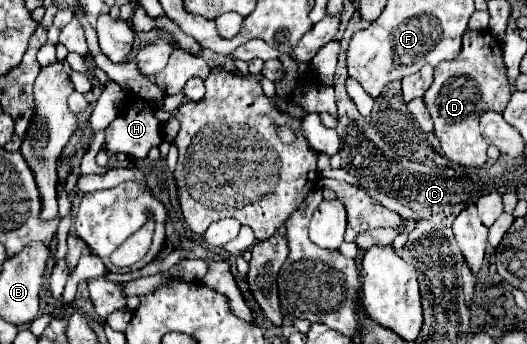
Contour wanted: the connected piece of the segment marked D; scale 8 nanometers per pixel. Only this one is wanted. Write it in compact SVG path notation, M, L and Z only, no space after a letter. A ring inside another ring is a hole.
M489 30L463 32L459 56L435 66L435 82L423 98L435 122L435 136L439 138L445 156L455 164L481 168L487 162L489 144L479 136L479 112L483 112L483 108L503 112L509 98L511 92L505 80L501 42Z

